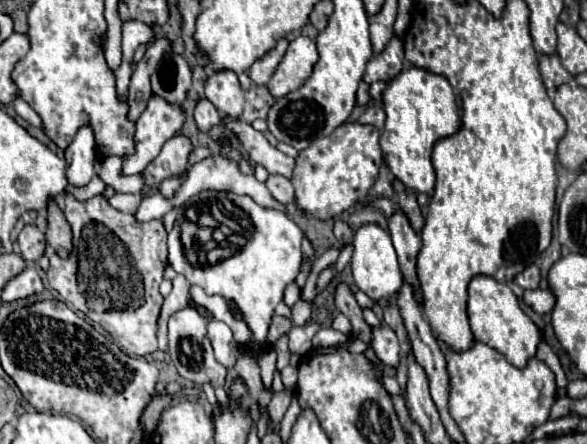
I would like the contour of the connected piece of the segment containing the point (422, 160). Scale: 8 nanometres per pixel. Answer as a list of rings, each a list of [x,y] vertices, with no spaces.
[[[410,68],[388,80],[388,88],[384,90],[382,100],[386,110],[386,126],[380,136],[380,146],[388,168],[406,188],[432,196],[436,184],[430,160],[432,148],[438,140],[454,136],[462,126],[452,86],[444,76]]]

